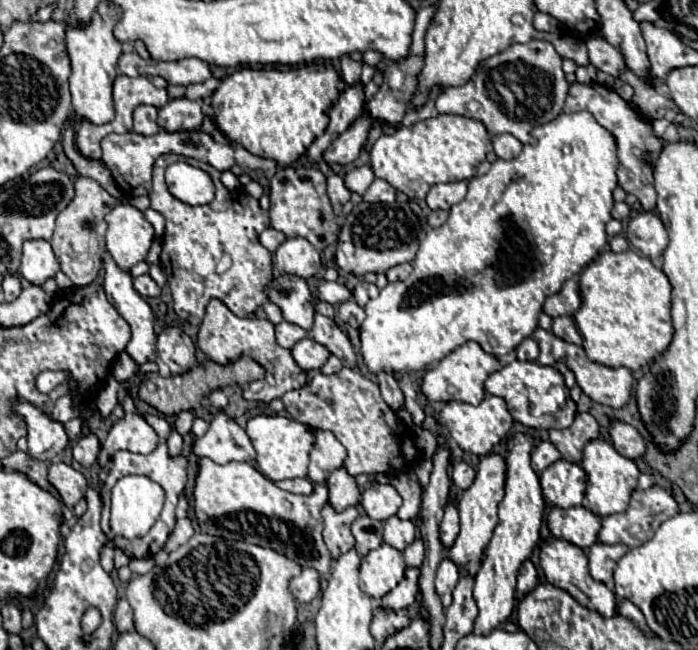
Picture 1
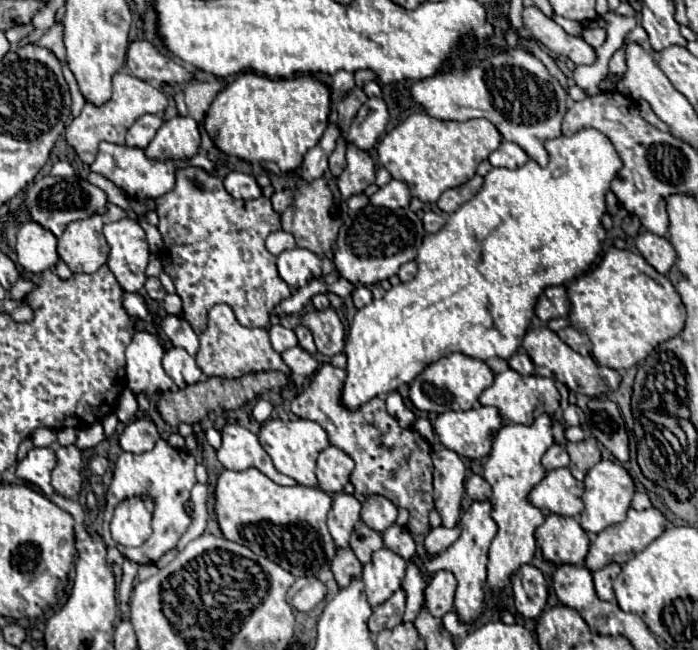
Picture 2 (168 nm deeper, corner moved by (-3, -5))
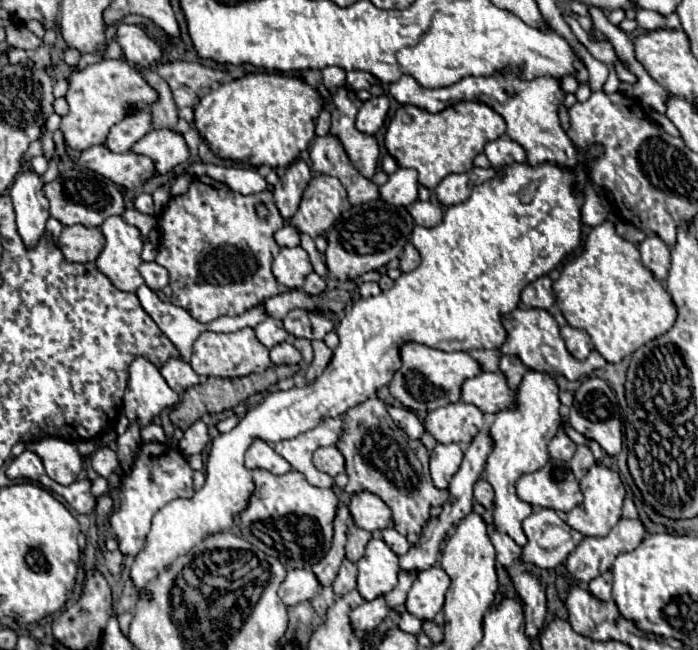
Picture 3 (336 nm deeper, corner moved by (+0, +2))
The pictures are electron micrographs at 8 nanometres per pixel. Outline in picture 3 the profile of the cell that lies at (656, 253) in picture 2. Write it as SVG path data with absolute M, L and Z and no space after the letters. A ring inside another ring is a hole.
M648 236L640 242L640 254L642 264L654 274L654 278L660 282L666 280L670 270L670 248L658 236Z

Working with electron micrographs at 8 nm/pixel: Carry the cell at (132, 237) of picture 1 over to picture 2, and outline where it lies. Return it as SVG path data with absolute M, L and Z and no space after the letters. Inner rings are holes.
M123 217L103 227L103 235L111 247L109 269L125 291L141 291L145 283L145 267L149 261L149 245L145 231L135 219Z

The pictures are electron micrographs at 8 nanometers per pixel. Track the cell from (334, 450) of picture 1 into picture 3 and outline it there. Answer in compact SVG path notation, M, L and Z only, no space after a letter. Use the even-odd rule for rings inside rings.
M336 446L318 448L314 452L314 466L330 476L336 476L336 474L344 472L344 456L340 454L340 450Z

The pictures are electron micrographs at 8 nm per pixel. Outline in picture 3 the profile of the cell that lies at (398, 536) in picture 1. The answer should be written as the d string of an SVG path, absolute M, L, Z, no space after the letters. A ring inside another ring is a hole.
M384 528L384 530L382 530L382 536L384 536L386 544L392 548L392 552L394 552L394 554L402 556L402 554L406 554L406 552L408 552L410 542L408 542L402 534L398 534L394 528Z

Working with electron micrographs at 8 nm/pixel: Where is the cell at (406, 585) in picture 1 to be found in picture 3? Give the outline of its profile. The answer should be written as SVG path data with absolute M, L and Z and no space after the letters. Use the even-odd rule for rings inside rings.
M382 596L372 602L364 602L362 606L354 608L348 614L354 632L370 632L370 630L378 628L386 620L386 616L388 616L388 606Z

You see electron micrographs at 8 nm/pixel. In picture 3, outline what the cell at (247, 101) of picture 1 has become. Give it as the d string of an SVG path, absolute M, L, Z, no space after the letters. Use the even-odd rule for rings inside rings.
M250 74L220 88L212 90L208 96L200 100L194 108L194 126L200 136L208 142L210 150L224 160L244 162L254 168L266 164L272 168L290 166L294 160L300 158L300 152L308 148L308 142L314 138L316 118L324 106L322 96L316 88L308 86L304 80L296 76L282 76L282 74Z

